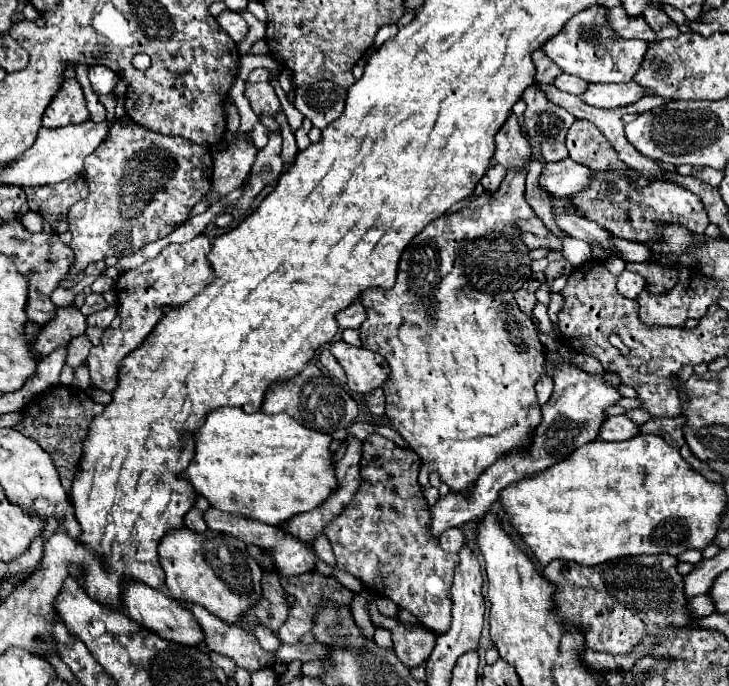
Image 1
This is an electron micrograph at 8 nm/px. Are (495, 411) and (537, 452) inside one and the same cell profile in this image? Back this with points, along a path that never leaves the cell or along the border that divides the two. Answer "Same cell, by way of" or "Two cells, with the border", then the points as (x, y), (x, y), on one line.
Two cells, with the border (481, 474), (501, 456), (509, 455), (515, 450), (527, 449), (531, 445), (535, 428), (537, 428), (542, 420), (540, 407)

